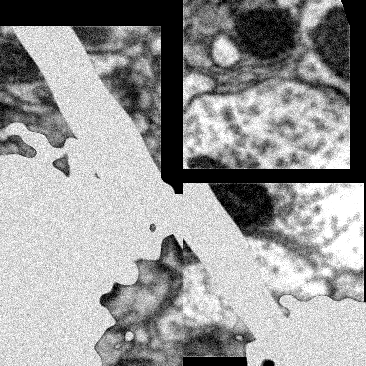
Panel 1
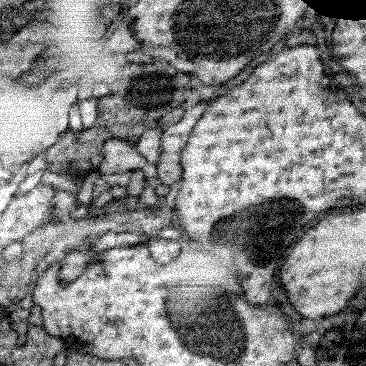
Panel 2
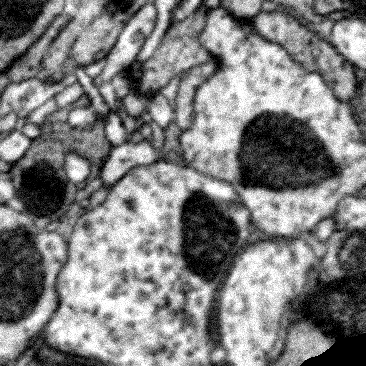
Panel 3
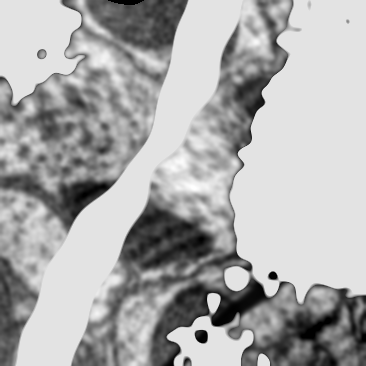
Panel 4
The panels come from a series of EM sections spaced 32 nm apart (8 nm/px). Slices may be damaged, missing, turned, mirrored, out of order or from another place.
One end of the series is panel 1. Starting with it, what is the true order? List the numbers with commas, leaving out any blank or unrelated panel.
1, 3, 4, 2

